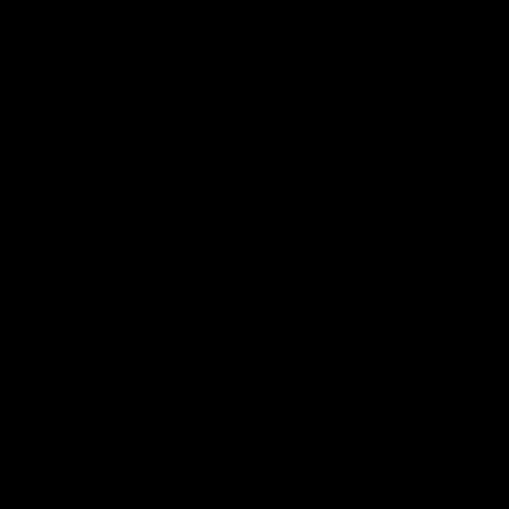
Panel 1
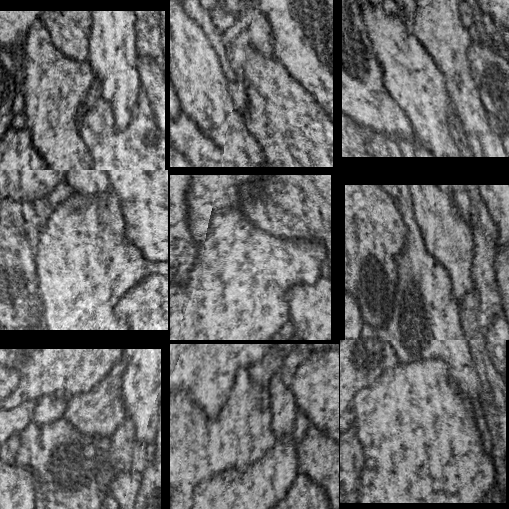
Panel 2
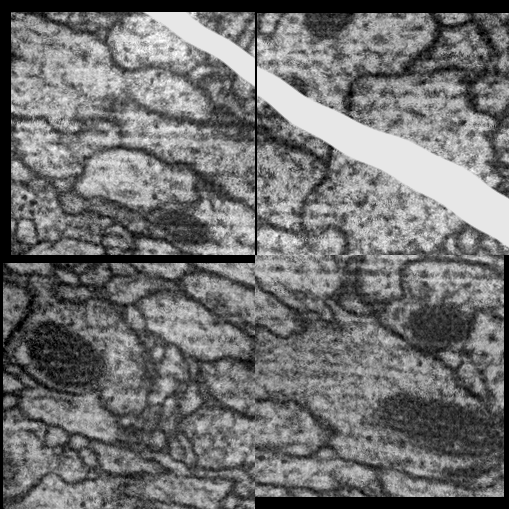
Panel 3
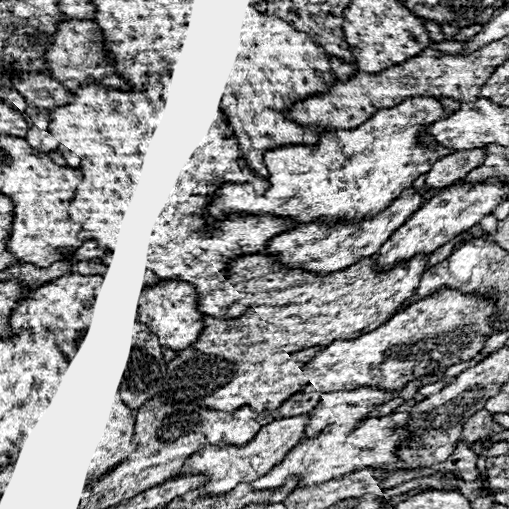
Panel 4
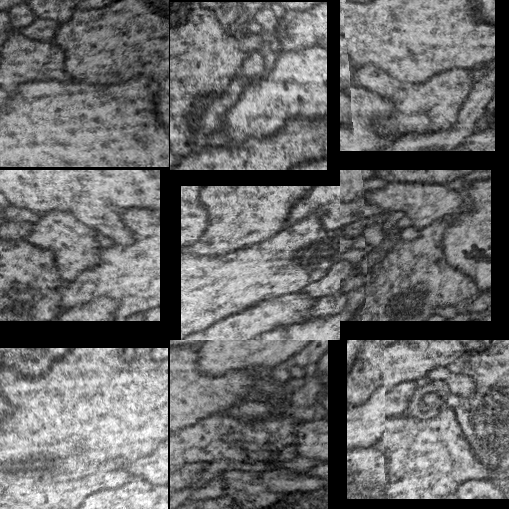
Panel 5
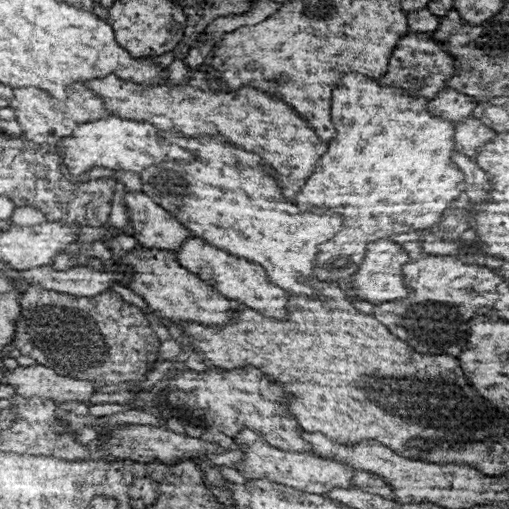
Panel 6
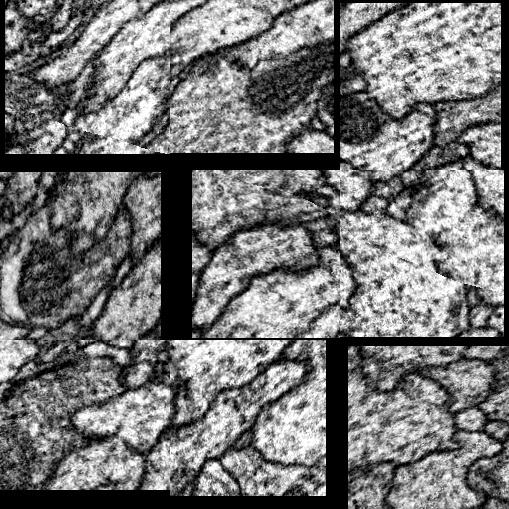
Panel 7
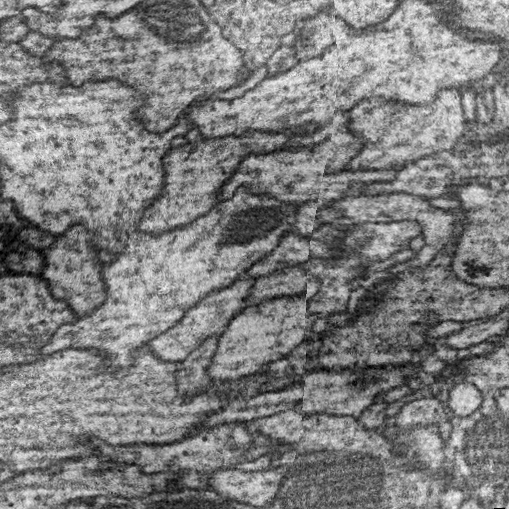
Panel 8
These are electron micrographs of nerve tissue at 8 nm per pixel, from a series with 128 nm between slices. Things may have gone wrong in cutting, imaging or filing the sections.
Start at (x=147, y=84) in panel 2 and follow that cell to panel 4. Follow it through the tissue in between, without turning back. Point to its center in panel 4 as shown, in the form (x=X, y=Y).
(x=448, y=170)

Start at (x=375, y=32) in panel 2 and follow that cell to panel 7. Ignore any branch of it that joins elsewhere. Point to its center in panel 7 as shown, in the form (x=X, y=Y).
(x=152, y=36)

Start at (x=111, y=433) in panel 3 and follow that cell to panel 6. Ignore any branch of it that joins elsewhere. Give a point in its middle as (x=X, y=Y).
(x=35, y=381)

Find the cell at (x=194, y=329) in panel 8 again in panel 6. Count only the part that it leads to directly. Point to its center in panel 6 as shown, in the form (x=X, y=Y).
(x=245, y=282)

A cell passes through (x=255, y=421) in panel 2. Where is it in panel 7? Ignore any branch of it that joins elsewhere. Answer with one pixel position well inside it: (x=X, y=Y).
(x=480, y=255)

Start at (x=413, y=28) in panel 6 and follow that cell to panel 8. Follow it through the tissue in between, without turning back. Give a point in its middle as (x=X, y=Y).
(x=36, y=43)

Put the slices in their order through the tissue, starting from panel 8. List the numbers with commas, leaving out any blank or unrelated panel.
8, 5, 3, 6, 7, 4, 2

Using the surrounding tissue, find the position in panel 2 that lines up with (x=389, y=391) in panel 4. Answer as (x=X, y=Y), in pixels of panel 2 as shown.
(x=393, y=61)

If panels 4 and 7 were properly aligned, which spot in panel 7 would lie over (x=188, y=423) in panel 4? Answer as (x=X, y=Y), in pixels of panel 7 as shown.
(x=268, y=56)

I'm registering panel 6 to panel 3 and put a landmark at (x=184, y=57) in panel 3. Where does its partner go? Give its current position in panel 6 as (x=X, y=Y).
(x=174, y=33)

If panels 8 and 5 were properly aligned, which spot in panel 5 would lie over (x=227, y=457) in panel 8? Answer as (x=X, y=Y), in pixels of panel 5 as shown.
(x=203, y=454)

